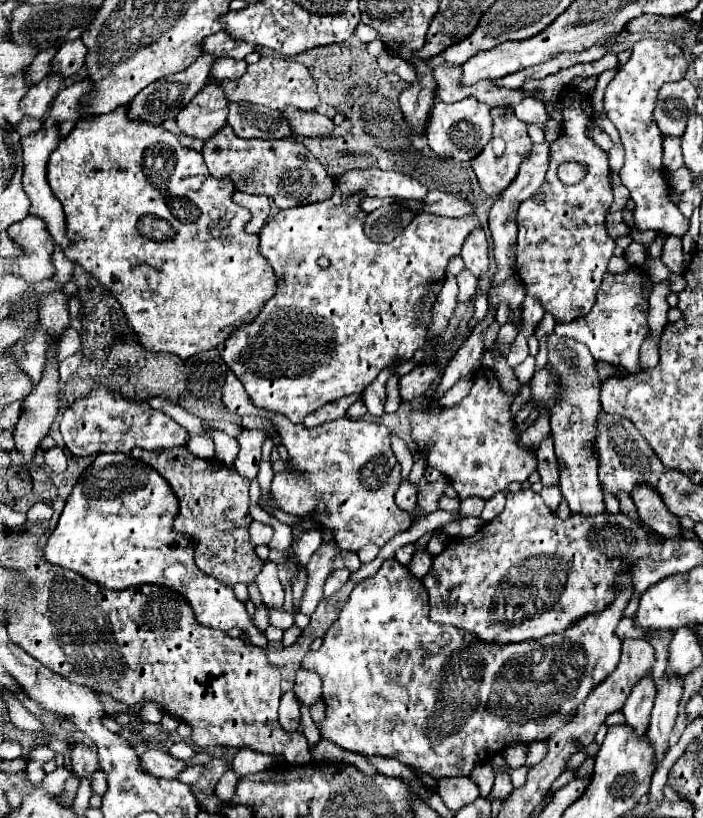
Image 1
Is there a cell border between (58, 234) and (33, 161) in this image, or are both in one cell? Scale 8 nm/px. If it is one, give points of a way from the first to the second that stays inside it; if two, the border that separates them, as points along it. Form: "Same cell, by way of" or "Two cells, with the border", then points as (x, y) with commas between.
Same cell, by way of (45, 198)

